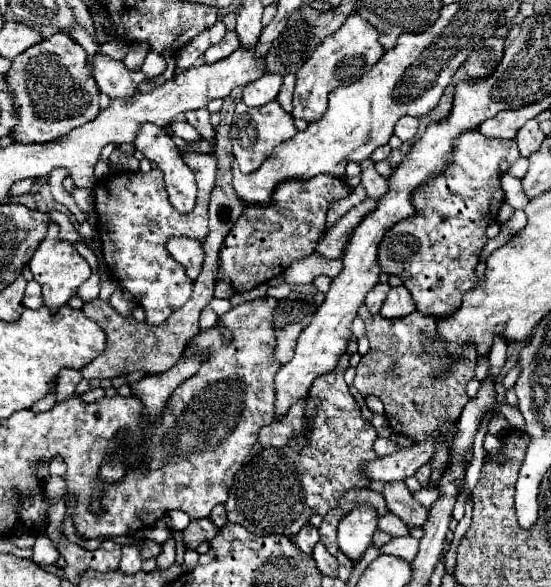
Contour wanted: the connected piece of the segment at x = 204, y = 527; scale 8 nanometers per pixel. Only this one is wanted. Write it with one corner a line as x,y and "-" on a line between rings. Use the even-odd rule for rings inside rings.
210,517
196,519
196,521
190,521
190,525
186,527
184,541
188,547
196,549
202,541
212,541
214,535
218,535
218,531
220,531
220,527
216,523
212,523

